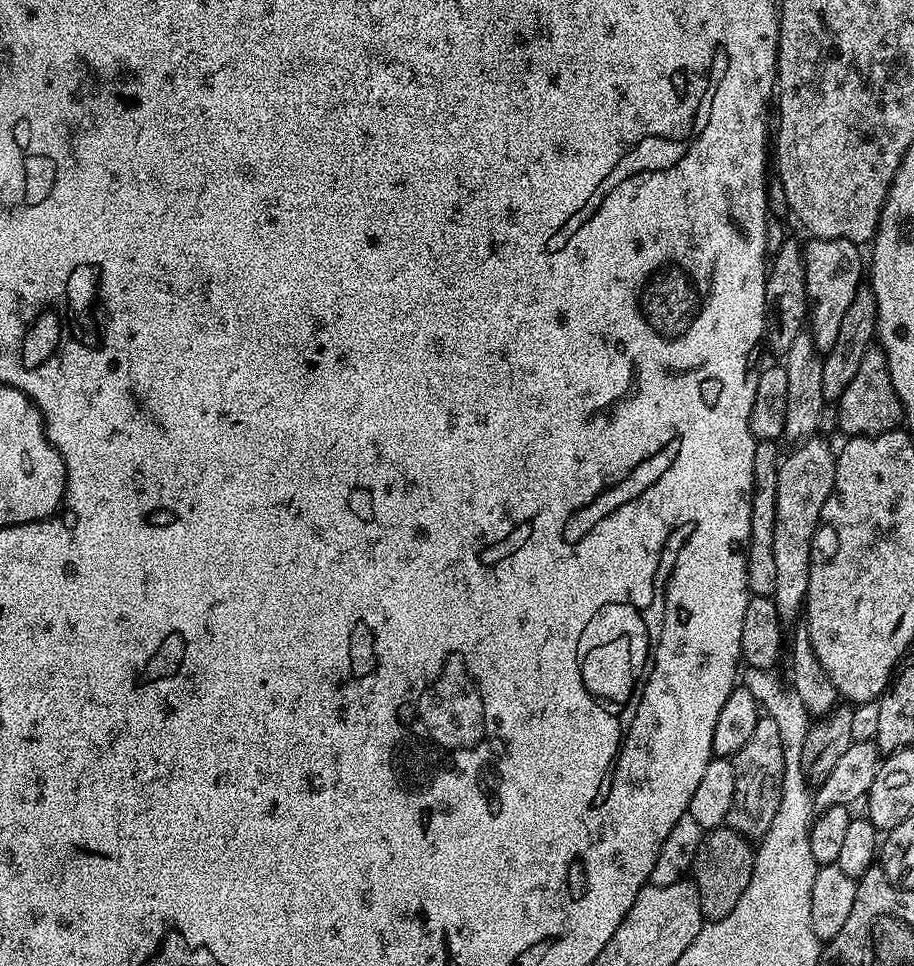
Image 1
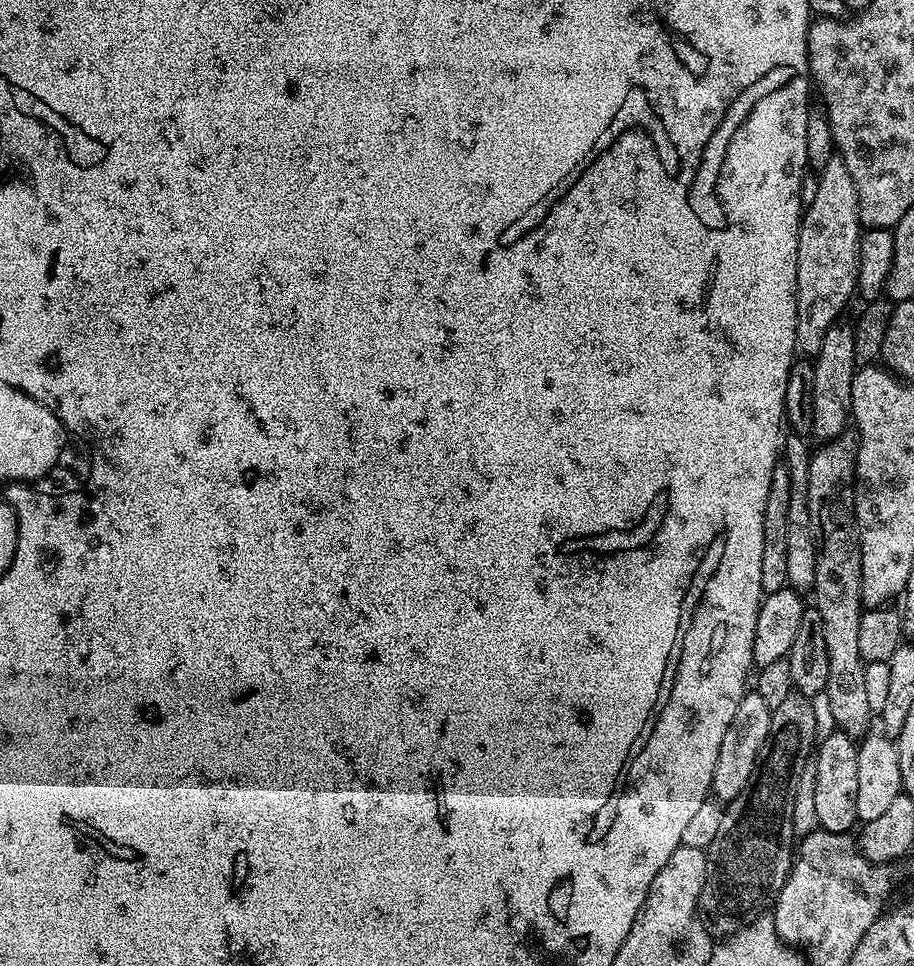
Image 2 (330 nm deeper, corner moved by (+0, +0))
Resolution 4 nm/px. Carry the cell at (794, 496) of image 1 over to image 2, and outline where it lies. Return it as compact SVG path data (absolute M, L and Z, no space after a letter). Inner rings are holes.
M837 322L830 326L826 332L826 338L822 340L822 346L814 354L814 426L811 435L817 436L817 441L827 442L835 436L840 436L849 427L852 420L852 399L850 398L850 386L854 382L854 374L858 367L854 354L855 327L851 323Z

